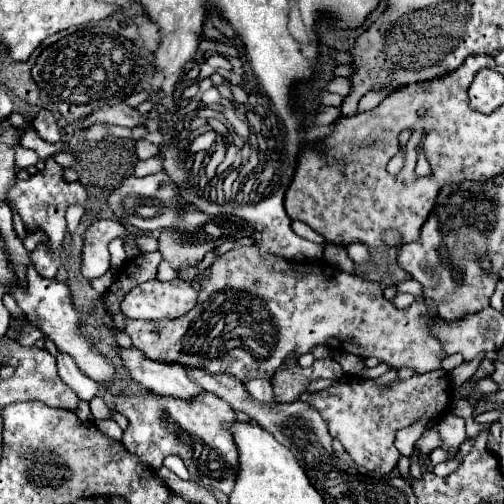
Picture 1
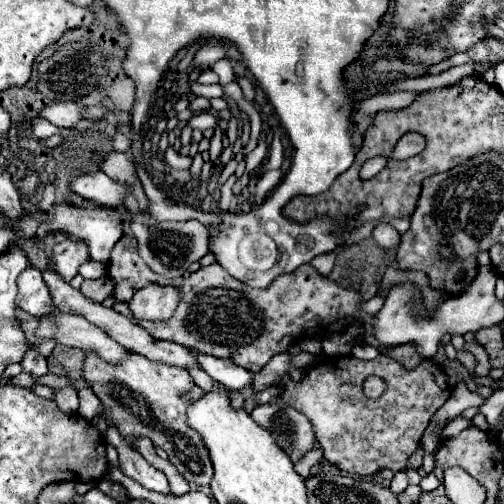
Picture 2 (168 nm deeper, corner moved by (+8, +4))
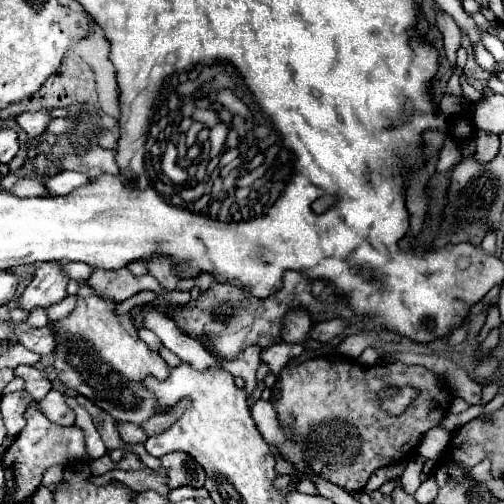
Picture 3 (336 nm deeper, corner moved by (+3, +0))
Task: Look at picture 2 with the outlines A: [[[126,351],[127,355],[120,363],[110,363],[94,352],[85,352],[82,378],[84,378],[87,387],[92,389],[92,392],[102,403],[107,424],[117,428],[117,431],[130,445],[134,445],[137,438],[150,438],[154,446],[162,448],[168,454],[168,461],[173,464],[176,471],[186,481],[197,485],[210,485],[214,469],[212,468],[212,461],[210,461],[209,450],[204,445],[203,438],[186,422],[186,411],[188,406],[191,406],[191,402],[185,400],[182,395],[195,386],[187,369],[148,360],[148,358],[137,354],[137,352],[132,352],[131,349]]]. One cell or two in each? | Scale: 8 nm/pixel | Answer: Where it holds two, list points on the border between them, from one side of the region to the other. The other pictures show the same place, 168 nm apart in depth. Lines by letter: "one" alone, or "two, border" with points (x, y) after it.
A: one

